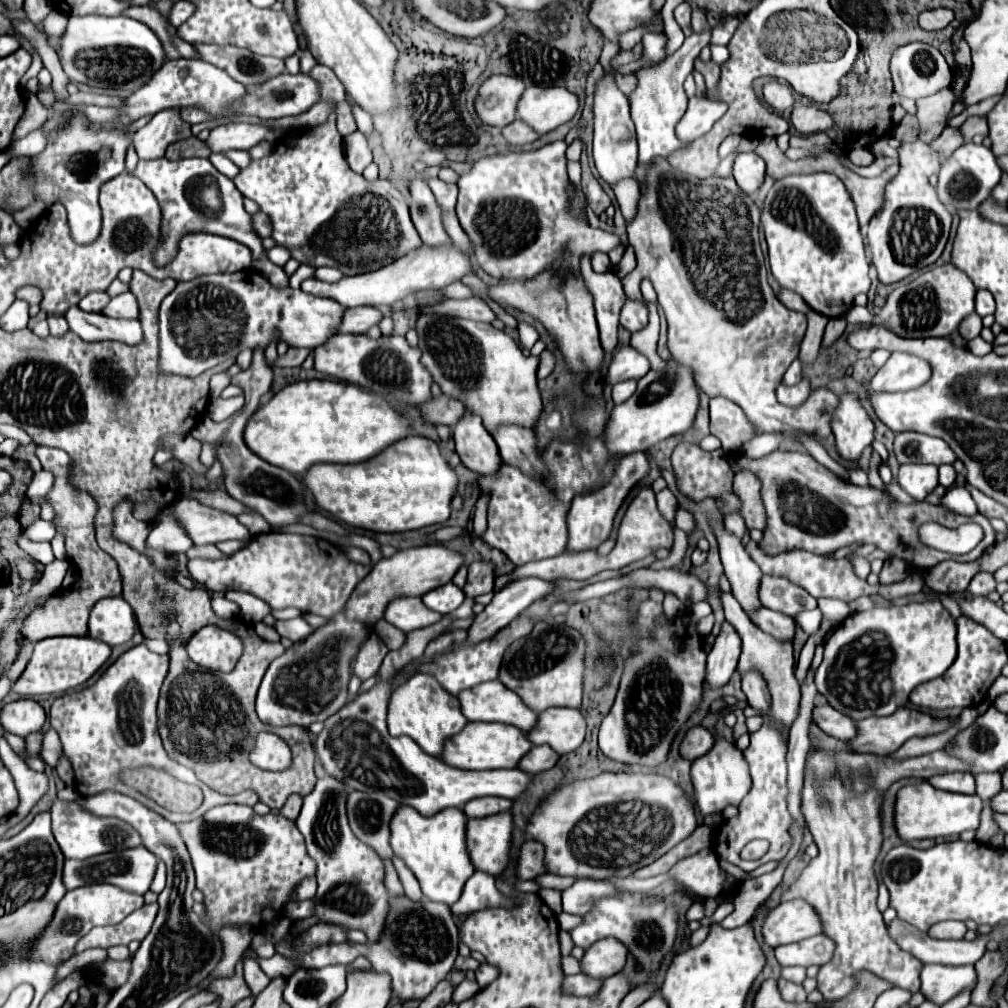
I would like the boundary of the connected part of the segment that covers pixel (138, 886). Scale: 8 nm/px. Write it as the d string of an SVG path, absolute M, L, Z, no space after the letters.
M144 846L122 850L122 852L108 852L108 854L92 856L88 860L66 860L62 882L64 882L66 890L74 890L74 888L80 888L86 884L106 882L106 884L118 886L122 890L130 890L134 894L146 894L150 888L150 882L154 878L154 872L156 872L156 862L158 862L158 858L152 852L148 852Z

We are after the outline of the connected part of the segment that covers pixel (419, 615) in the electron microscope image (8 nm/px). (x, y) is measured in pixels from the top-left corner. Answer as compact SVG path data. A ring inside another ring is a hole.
M398 598L388 604L384 618L386 622L394 624L400 630L412 632L412 630L436 624L442 616L426 608L420 598Z

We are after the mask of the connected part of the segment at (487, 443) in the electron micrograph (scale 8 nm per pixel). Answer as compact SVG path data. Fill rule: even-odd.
M464 416L454 426L454 442L456 452L462 464L482 476L498 474L498 466L502 466L502 458L498 454L494 438L482 426L478 416Z

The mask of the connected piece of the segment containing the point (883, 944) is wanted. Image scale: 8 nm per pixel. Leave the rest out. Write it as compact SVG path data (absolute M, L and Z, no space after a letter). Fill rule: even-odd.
M806 776L804 780L802 812L820 852L802 870L802 876L790 890L784 892L782 902L792 898L810 902L822 918L824 934L836 942L832 962L824 964L818 972L818 990L826 1000L844 998L844 994L854 990L860 970L868 970L912 994L920 990L920 970L924 964L912 954L902 952L890 934L886 934L886 924L876 908L878 882L872 866L882 846L880 802L880 790L854 794L846 778L832 776L824 782L814 782L812 776Z

